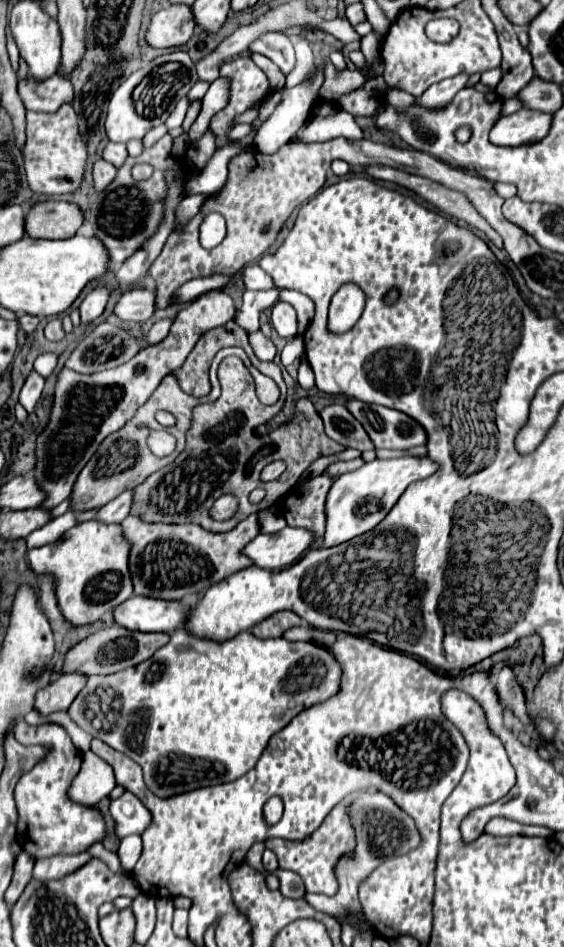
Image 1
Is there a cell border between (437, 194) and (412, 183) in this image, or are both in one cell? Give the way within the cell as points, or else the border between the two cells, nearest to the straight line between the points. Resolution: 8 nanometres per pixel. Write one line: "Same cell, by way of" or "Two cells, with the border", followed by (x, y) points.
Same cell, by way of (425, 183)

